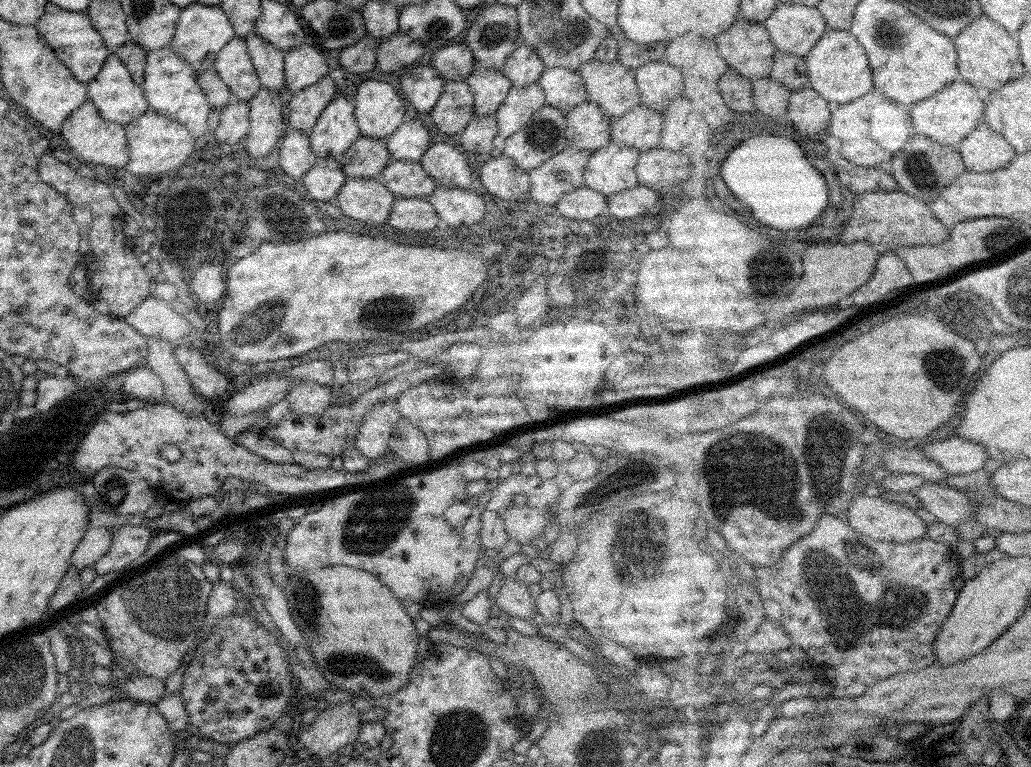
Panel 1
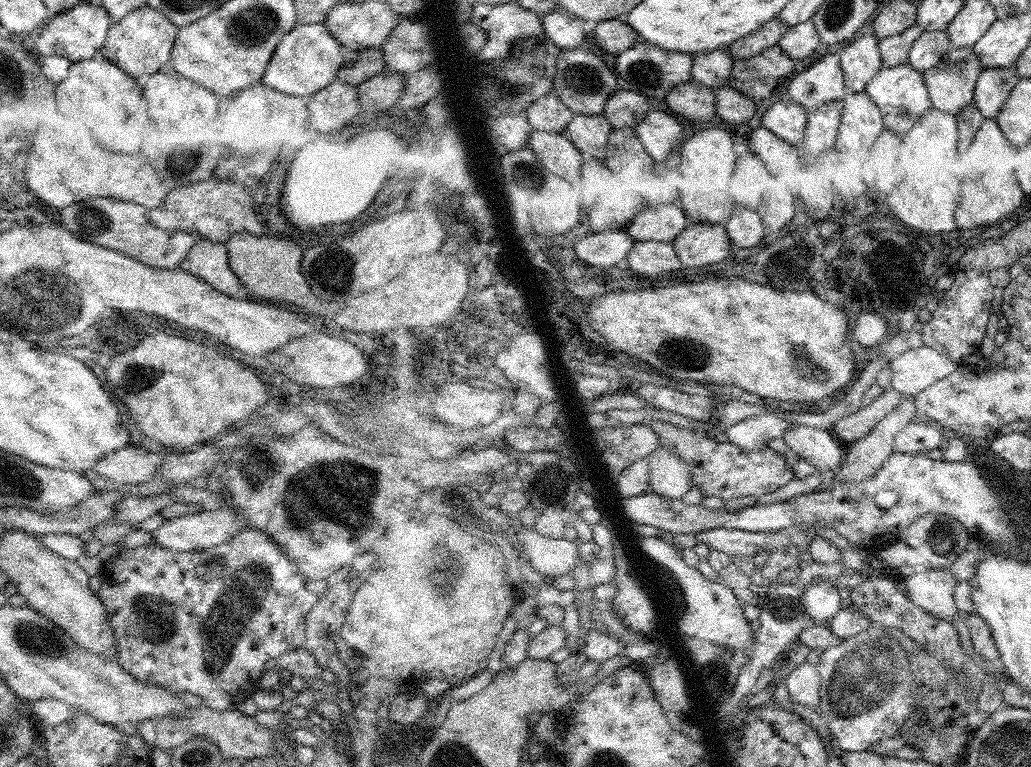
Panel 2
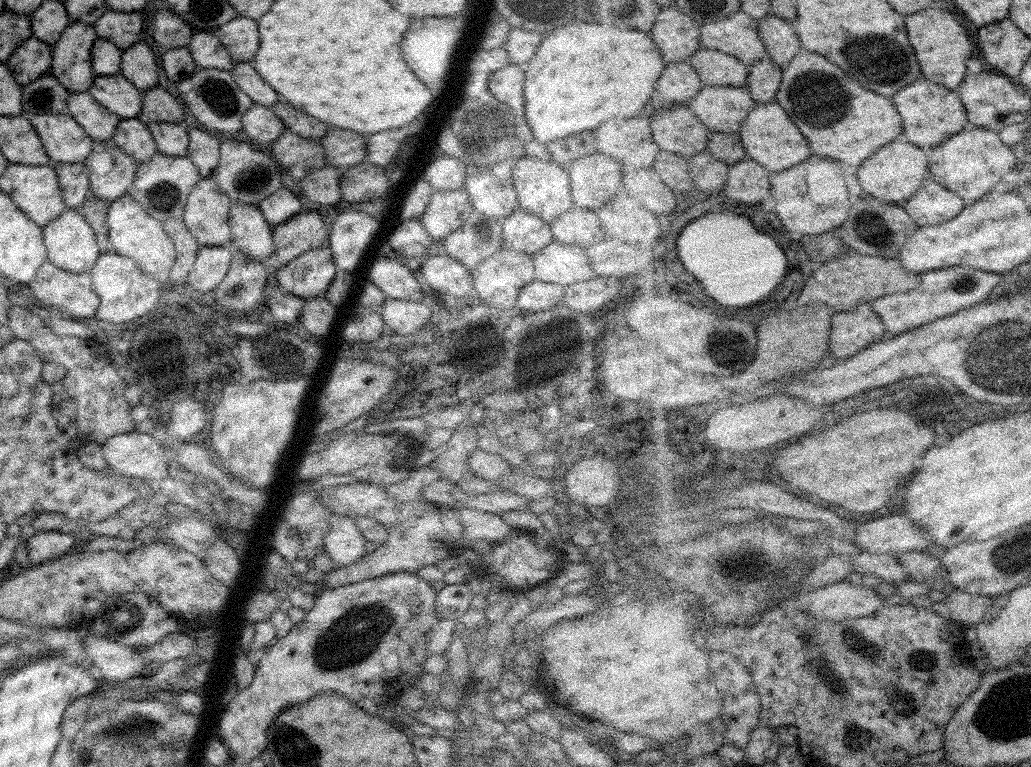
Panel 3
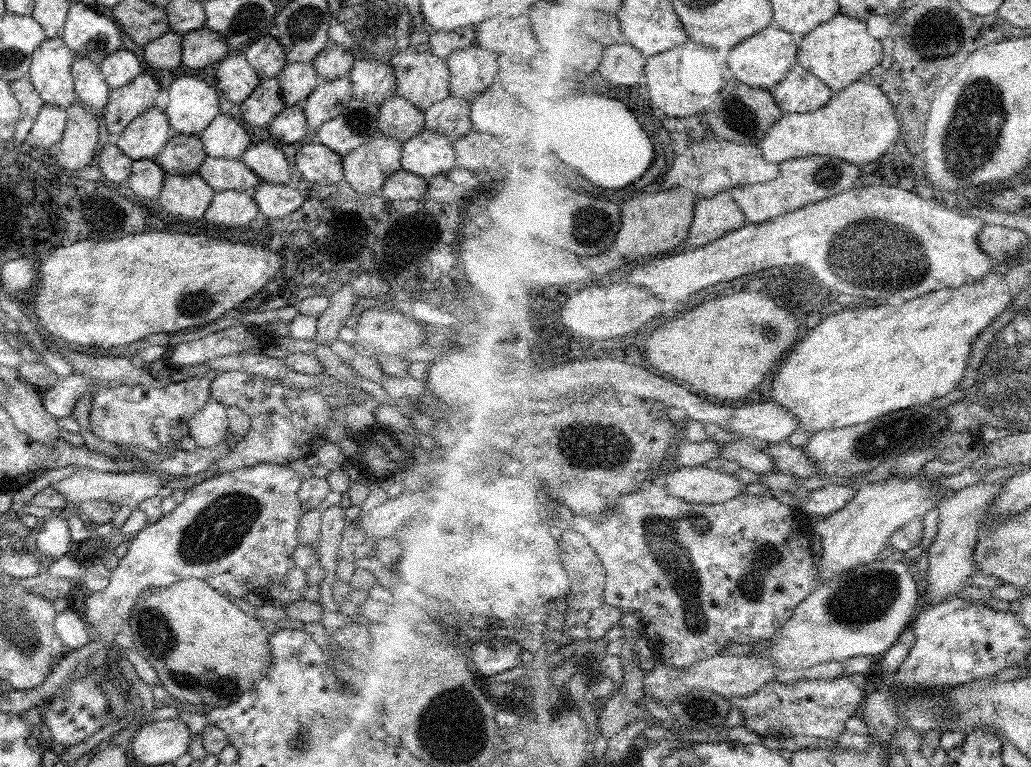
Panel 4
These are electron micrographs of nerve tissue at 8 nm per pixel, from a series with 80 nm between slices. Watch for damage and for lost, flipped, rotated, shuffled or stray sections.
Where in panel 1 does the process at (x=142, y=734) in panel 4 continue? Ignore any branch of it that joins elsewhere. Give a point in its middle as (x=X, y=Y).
(x=337, y=726)

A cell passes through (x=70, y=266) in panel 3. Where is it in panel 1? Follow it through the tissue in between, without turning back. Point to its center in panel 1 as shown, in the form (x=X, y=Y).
(x=112, y=93)

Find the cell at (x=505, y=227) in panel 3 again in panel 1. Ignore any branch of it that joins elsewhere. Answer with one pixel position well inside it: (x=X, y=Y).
(x=587, y=128)

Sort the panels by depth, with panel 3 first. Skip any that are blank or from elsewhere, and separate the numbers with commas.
3, 4, 2, 1

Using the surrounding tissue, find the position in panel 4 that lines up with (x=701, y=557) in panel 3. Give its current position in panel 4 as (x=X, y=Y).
(x=555, y=438)

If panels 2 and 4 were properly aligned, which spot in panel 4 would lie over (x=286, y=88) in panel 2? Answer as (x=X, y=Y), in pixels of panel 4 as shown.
(x=666, y=43)

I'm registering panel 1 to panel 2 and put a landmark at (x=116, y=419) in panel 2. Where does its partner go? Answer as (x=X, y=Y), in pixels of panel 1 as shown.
(x=957, y=411)

